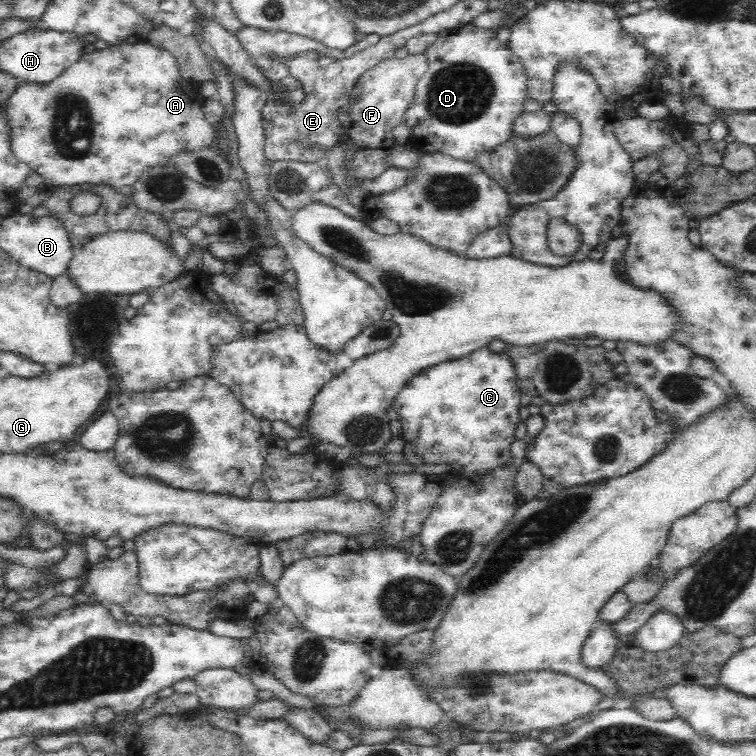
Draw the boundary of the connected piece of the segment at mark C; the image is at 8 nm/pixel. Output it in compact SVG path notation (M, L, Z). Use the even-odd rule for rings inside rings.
M488 347L476 350L466 357L442 362L428 367L423 374L418 374L406 383L392 401L397 420L402 426L403 446L397 456L392 457L397 462L406 463L416 468L418 463L426 466L449 466L450 470L464 477L470 474L490 474L496 468L504 468L513 464L514 457L510 451L512 442L516 440L516 429L523 421L519 411L521 390L517 378L506 354L492 353Z

